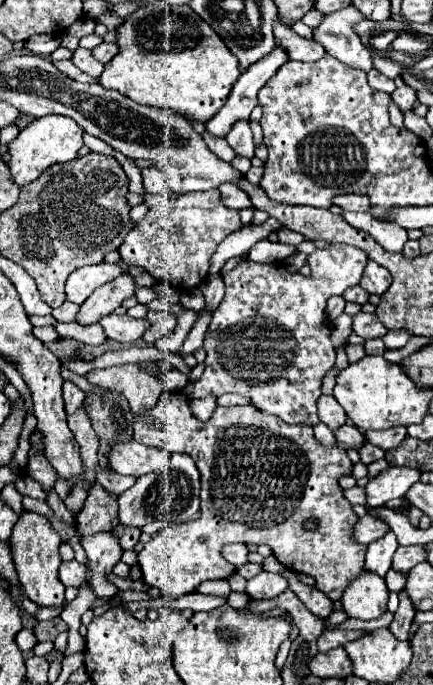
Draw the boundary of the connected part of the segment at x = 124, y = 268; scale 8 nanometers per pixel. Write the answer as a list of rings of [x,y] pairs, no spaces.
[[[219,190],[195,192],[195,194],[163,194],[153,196],[145,194],[145,204],[149,204],[149,212],[145,218],[127,234],[119,248],[121,260],[119,264],[101,262],[97,266],[87,266],[75,270],[65,284],[65,294],[69,302],[83,304],[93,290],[111,282],[113,278],[128,272],[129,264],[145,268],[157,282],[171,284],[177,290],[189,290],[201,284],[201,280],[209,272],[209,258],[215,254],[217,246],[235,230],[241,228],[239,212],[227,210],[221,202]]]

